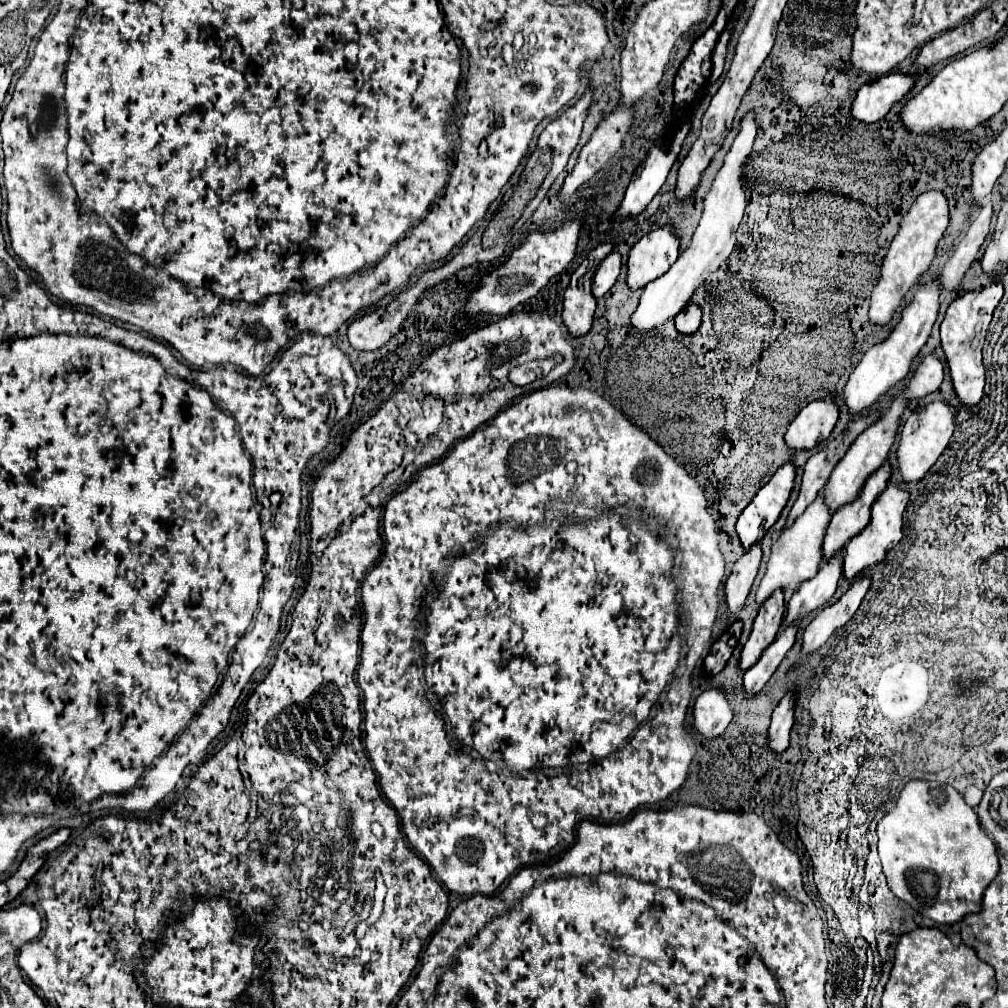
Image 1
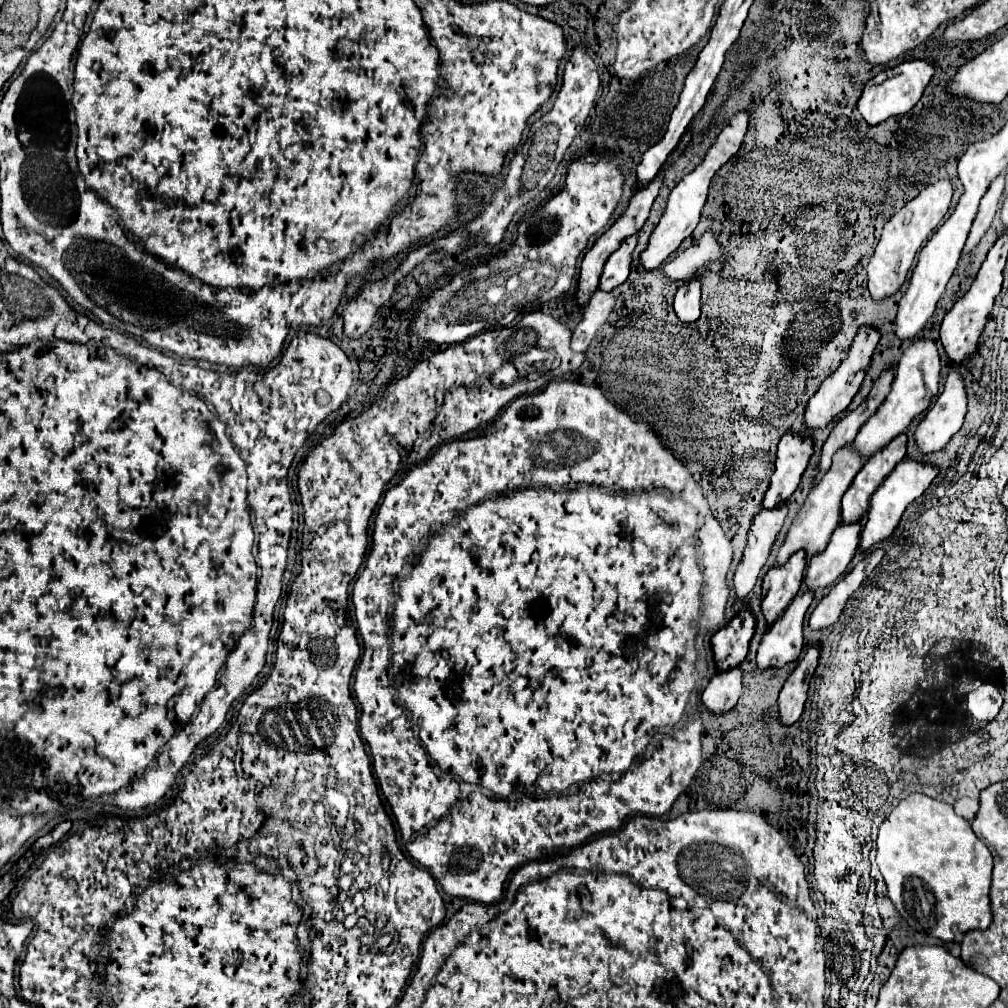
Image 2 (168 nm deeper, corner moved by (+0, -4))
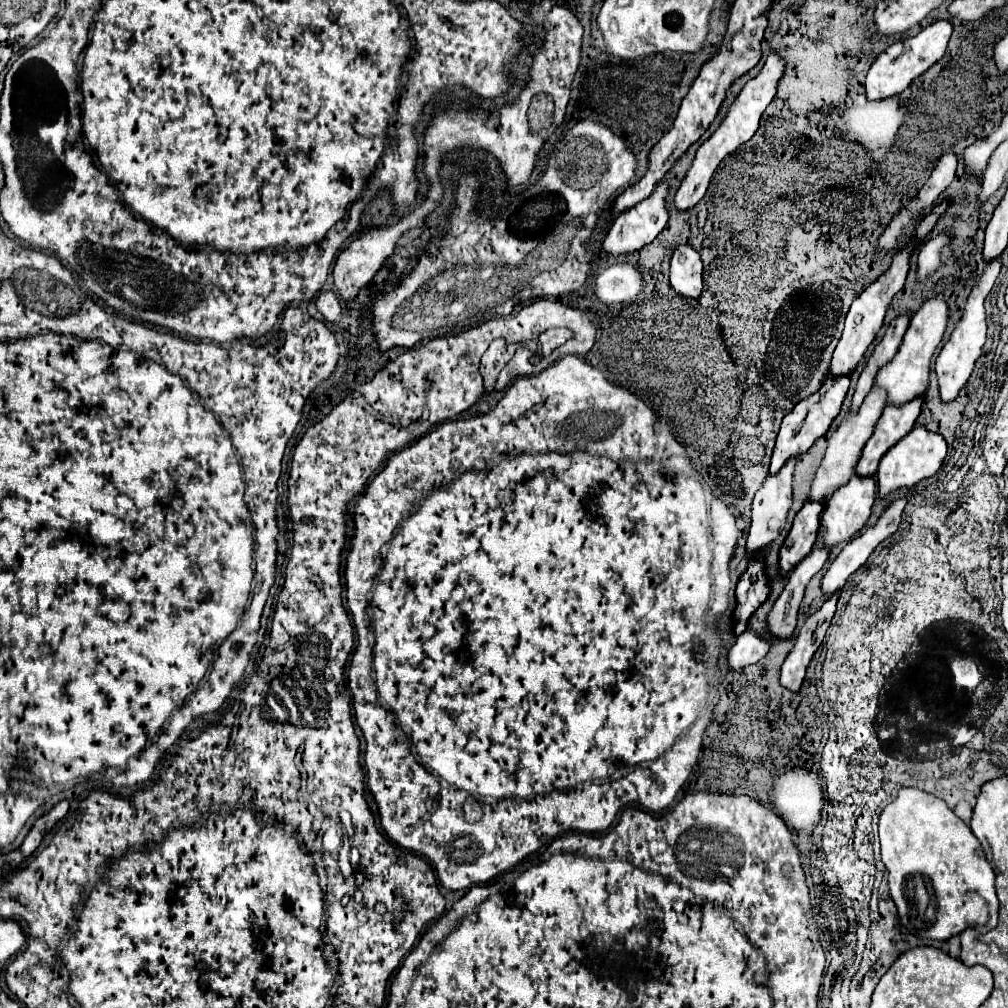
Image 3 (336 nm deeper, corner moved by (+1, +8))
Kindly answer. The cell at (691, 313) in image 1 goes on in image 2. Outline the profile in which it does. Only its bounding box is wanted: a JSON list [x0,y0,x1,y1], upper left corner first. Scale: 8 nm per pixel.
[674,280,700,324]

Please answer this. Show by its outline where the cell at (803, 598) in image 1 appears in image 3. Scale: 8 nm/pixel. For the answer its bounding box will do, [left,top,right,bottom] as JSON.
[819,476,877,548]

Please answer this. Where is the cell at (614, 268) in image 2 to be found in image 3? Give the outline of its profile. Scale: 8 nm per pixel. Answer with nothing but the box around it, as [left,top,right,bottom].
[605,180,669,254]

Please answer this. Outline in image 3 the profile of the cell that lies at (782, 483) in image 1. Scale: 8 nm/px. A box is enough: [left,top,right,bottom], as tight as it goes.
[771,376,849,472]

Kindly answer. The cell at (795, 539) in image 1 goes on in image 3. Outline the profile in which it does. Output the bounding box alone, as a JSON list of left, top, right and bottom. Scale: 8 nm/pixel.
[809,386,887,500]

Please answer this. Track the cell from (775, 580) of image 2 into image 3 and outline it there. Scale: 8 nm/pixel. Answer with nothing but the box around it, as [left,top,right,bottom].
[779,500,825,574]

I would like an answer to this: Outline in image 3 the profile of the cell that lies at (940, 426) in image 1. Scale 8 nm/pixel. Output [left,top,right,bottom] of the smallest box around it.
[935,258,1001,402]

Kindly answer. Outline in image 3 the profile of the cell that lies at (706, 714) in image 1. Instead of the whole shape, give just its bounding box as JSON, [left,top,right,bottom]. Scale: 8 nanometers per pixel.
[729,628,769,670]

